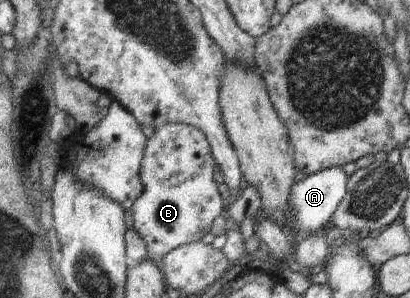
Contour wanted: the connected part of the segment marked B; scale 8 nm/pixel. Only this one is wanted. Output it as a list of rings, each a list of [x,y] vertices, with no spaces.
[[[166,124],[155,130],[154,135],[148,140],[141,173],[145,188],[133,205],[132,216],[134,229],[147,244],[149,258],[156,263],[161,265],[168,253],[183,245],[200,242],[204,235],[210,233],[216,219],[224,213],[225,205],[222,203],[222,195],[214,177],[217,165],[211,143],[206,134],[196,126]]]

